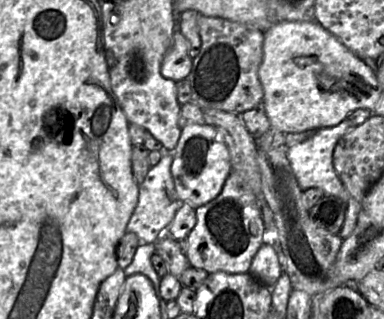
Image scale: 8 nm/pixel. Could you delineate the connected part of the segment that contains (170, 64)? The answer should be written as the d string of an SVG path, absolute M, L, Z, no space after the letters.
M176 28L169 50L164 56L161 73L163 77L178 82L188 78L192 65L193 58L189 54L189 43L181 31Z

